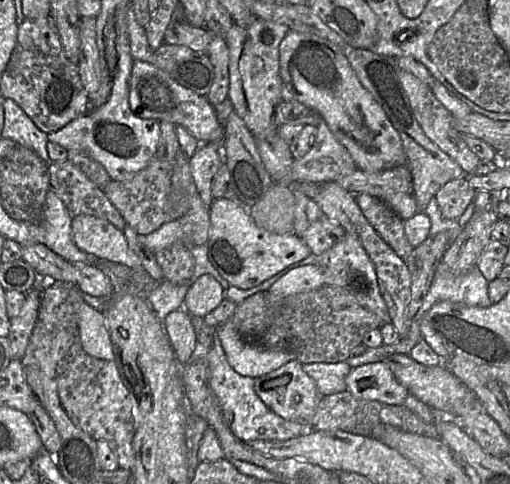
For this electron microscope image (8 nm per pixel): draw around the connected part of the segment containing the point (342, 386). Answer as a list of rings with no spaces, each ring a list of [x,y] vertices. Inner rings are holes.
[[[347,361],[303,364],[302,368],[314,379],[322,396],[345,391],[347,389],[345,380],[352,370]]]

